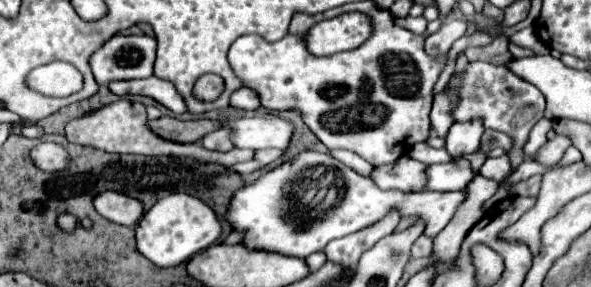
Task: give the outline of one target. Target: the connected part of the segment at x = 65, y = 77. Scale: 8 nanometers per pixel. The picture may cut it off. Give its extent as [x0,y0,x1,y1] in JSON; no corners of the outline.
[29,63,83,97]

